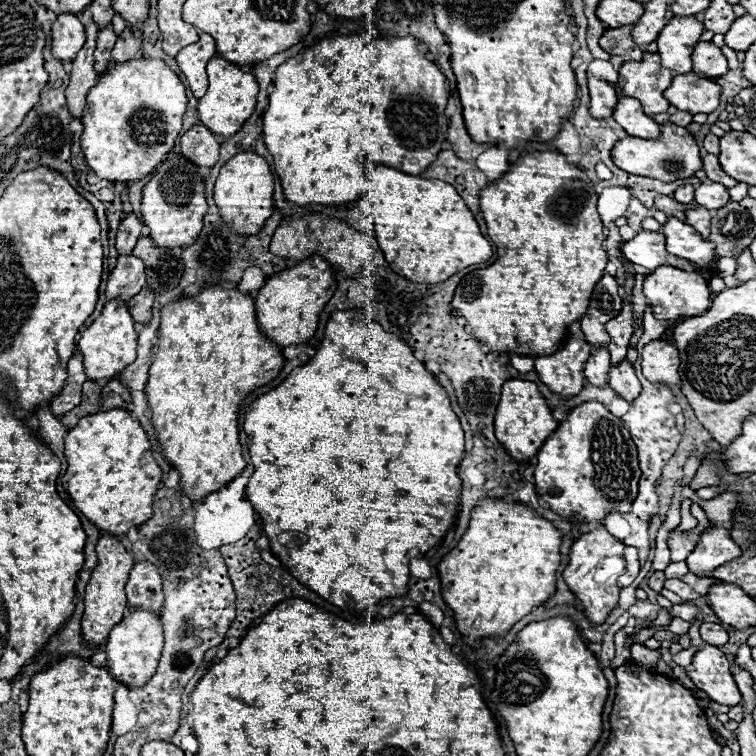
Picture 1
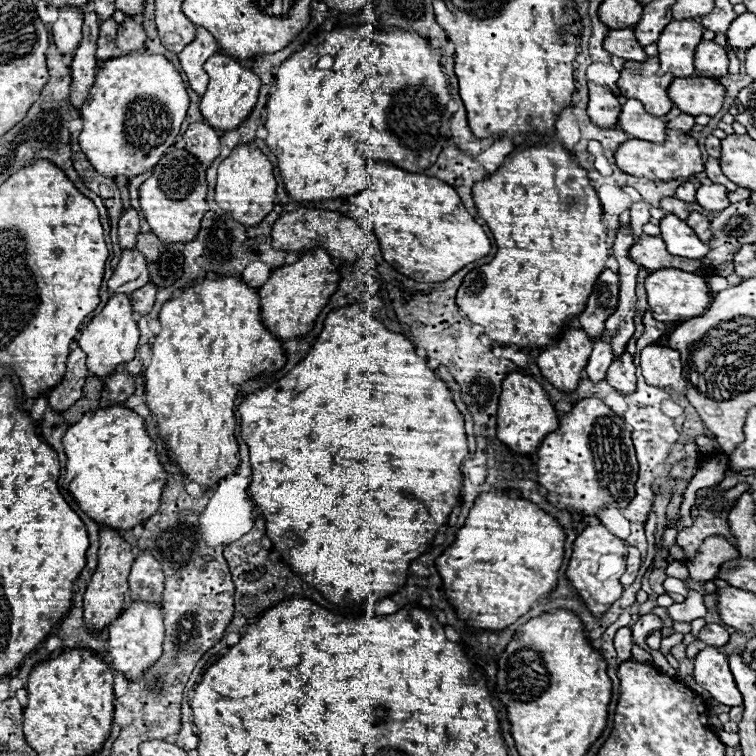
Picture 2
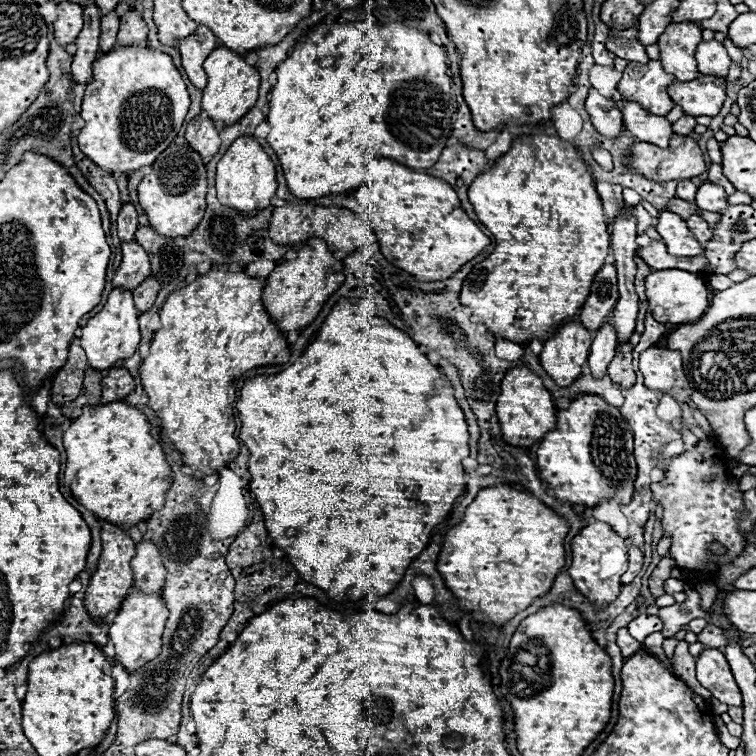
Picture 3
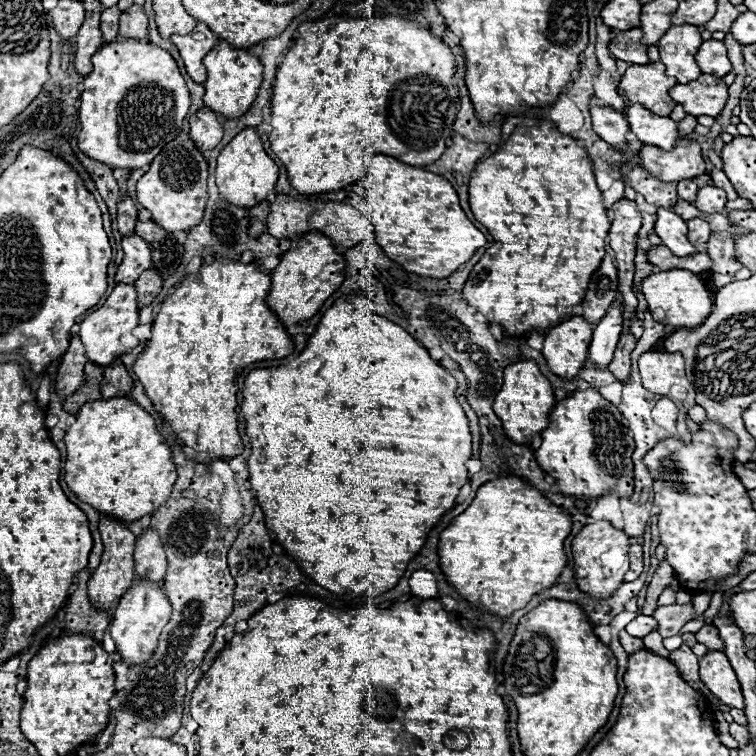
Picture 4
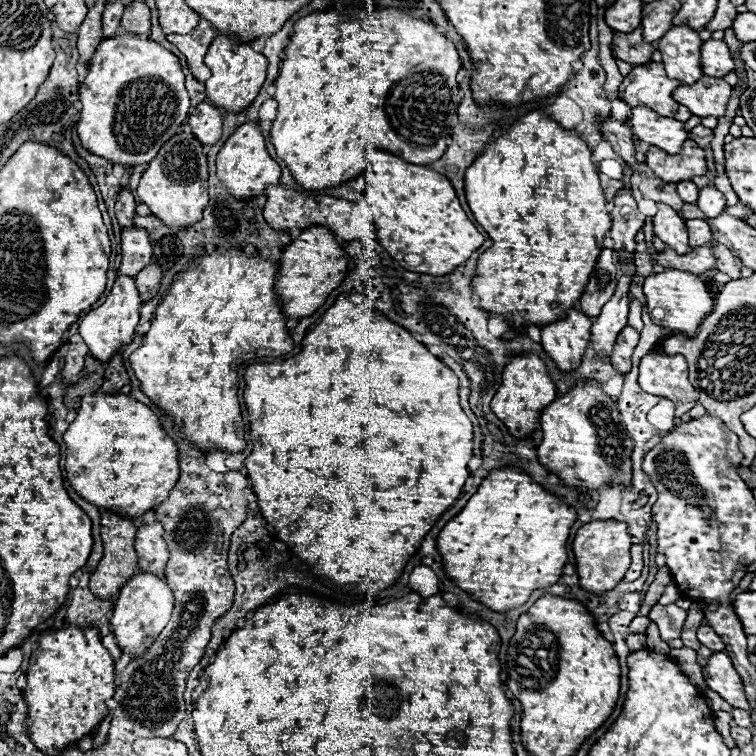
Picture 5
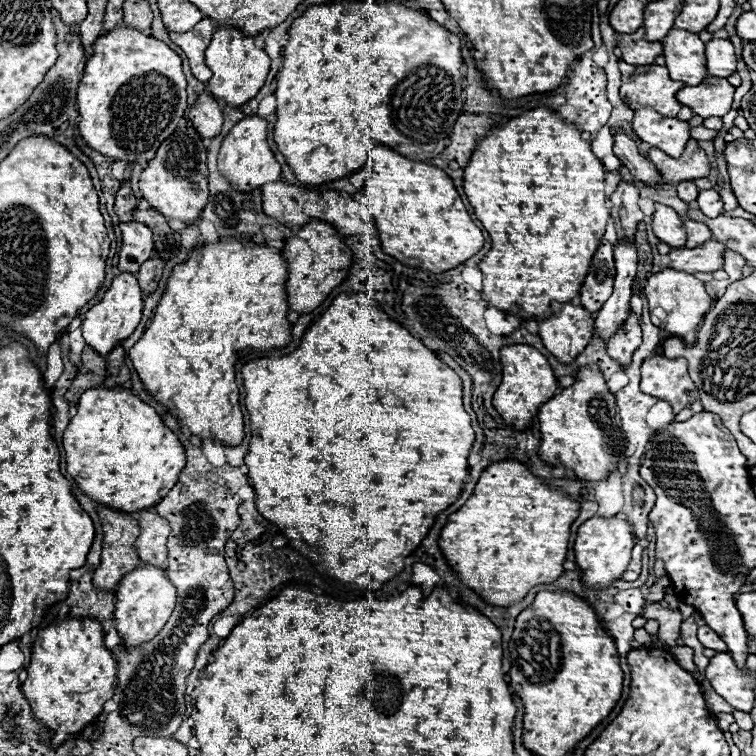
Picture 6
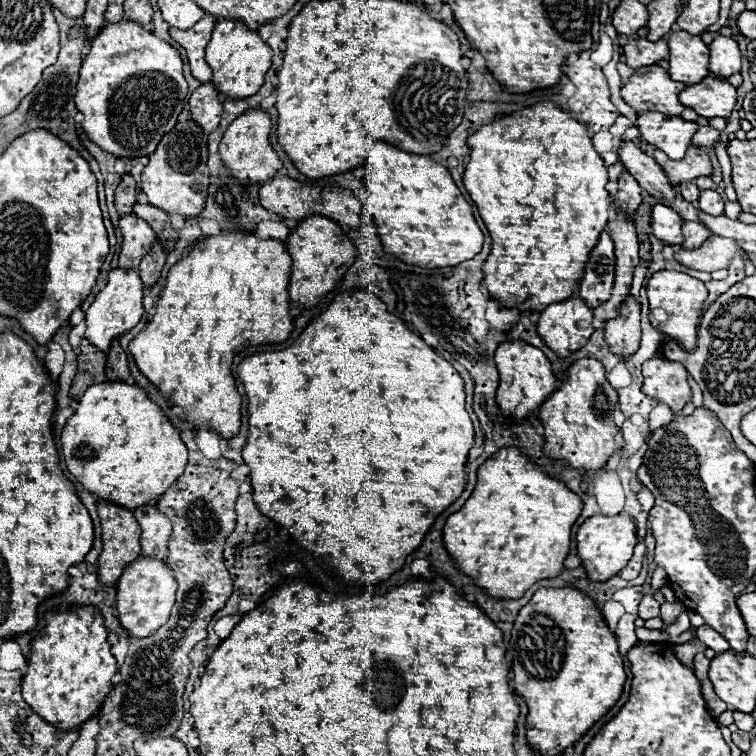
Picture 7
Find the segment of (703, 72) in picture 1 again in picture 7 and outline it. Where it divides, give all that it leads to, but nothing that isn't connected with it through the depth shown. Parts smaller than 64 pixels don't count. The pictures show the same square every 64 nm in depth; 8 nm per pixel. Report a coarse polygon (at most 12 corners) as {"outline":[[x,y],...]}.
{"outline":[[716,36],[710,50],[710,72],[728,78],[742,68],[738,44]]}

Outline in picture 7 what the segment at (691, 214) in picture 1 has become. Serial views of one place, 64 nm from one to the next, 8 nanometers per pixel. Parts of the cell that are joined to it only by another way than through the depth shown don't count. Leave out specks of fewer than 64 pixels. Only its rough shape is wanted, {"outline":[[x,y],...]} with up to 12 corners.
{"outline":[[684,222],[684,250],[702,246],[710,230],[698,222]]}

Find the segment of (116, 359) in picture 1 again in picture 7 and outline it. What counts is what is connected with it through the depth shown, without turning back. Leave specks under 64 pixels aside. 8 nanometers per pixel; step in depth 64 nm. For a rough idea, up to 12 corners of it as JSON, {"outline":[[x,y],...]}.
{"outline":[[136,270],[108,272],[84,338],[106,352],[142,318]]}

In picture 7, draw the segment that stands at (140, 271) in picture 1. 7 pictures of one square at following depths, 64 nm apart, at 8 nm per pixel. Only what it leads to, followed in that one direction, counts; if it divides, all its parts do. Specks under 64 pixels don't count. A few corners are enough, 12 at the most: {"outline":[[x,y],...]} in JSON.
{"outline":[[134,214],[120,218],[118,266],[134,270],[156,234]]}

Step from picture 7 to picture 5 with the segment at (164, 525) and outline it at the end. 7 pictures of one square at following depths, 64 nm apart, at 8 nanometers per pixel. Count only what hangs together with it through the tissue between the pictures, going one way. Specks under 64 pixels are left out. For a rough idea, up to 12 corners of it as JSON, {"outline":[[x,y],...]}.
{"outline":[[162,524],[136,532],[138,572],[162,576],[168,550]]}

